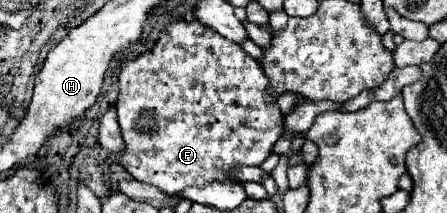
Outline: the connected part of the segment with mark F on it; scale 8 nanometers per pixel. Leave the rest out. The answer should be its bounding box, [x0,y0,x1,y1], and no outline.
[114,20,284,194]

